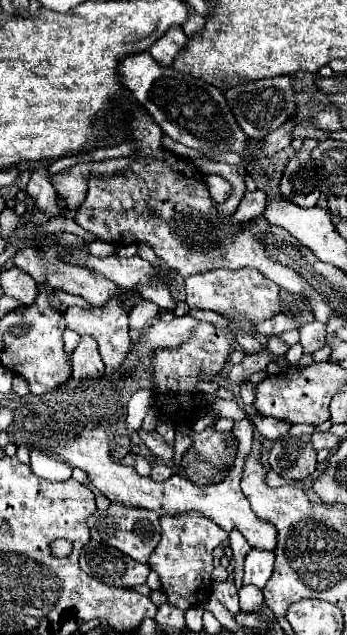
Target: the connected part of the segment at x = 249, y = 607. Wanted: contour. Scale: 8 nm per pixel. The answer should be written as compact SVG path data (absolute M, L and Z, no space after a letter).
M244 585L238 592L240 609L244 613L256 613L258 605L264 605L264 597L262 597L262 589L258 589L256 585Z

